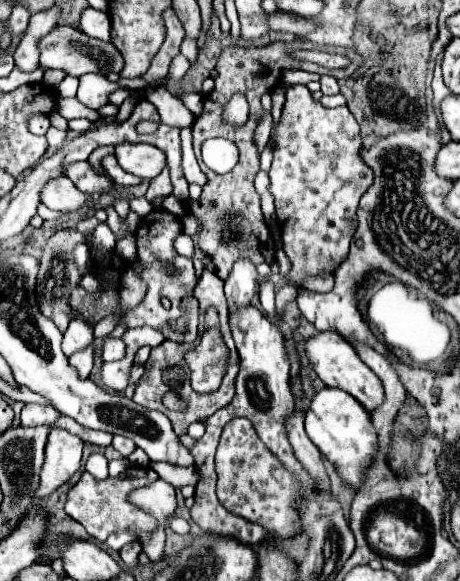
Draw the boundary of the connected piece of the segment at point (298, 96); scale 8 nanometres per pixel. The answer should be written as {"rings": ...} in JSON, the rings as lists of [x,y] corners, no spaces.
{"rings":[[[294,85],[286,91],[286,103],[282,117],[272,129],[274,159],[270,167],[270,191],[276,199],[276,219],[282,227],[282,249],[290,259],[290,271],[284,281],[292,287],[302,287],[306,277],[328,277],[334,275],[338,265],[346,259],[350,241],[358,227],[356,209],[360,197],[374,183],[372,169],[362,161],[362,139],[360,125],[348,107],[326,109],[312,99],[306,85]]]}

